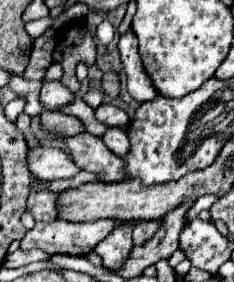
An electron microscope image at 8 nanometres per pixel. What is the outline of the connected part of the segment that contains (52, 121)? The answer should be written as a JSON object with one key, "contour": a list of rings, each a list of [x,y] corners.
{"contour":[[[44,111],[40,115],[42,127],[57,135],[72,137],[86,131],[84,123],[77,117],[61,112]]]}

